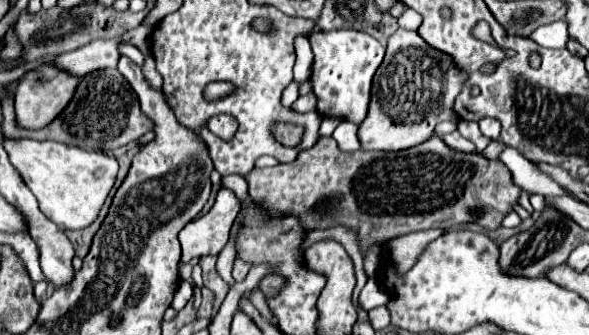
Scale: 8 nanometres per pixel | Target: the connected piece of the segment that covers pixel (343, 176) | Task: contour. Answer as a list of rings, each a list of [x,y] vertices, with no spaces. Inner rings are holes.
[[[437,135],[423,141],[421,145],[415,145],[413,149],[397,153],[363,149],[355,153],[343,153],[339,151],[333,137],[321,137],[317,145],[313,145],[313,149],[301,151],[295,161],[267,169],[253,169],[245,179],[249,183],[249,195],[259,203],[261,211],[267,217],[297,215],[301,227],[307,233],[313,229],[331,229],[345,225],[357,231],[363,255],[373,245],[431,227],[475,223],[479,227],[495,231],[501,227],[503,217],[511,213],[521,195],[521,187],[511,181],[511,171],[503,161],[485,159],[481,153],[453,153],[453,149],[449,149]]]

